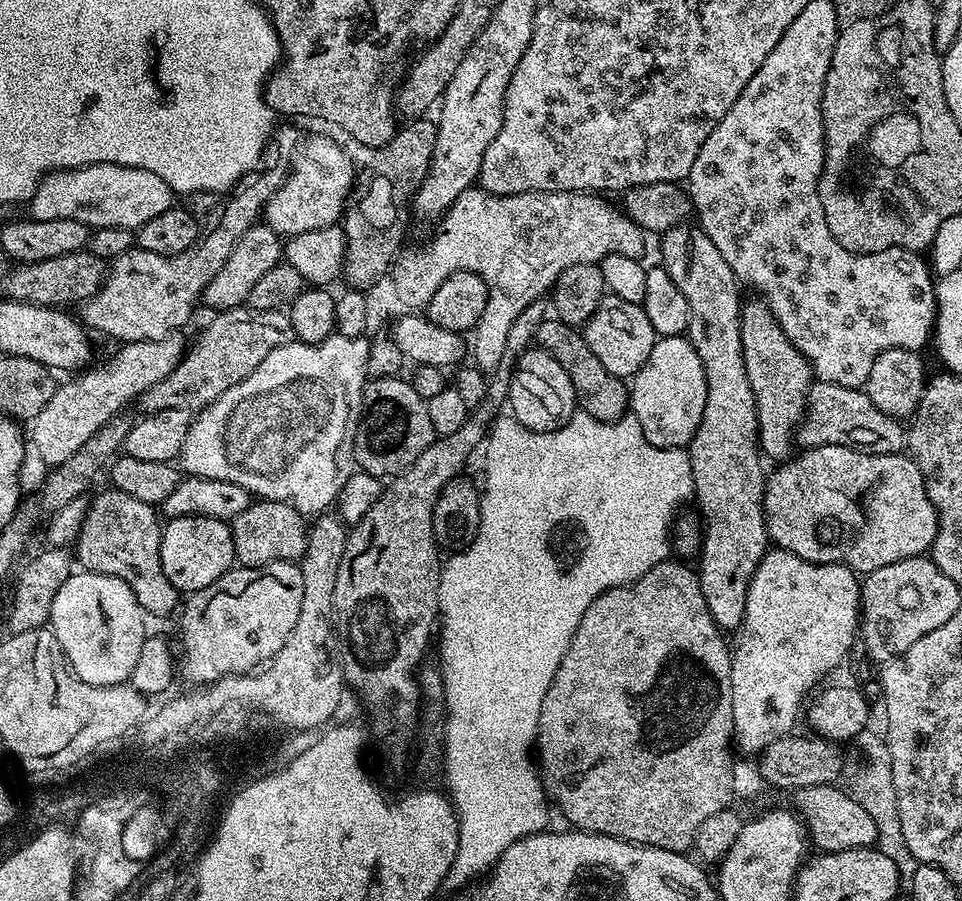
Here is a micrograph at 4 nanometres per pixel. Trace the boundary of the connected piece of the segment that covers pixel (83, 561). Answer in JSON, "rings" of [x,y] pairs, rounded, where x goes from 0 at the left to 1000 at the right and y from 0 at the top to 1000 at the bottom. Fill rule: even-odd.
{"rings":[[[115,539],[109,542],[109,546],[102,547],[100,555],[98,550],[93,558],[84,590],[77,603],[77,617],[82,629],[89,635],[127,642],[155,685],[175,684],[179,678],[180,683],[189,661],[168,633],[166,607],[170,588],[167,569],[157,559],[127,548],[127,544]]]}

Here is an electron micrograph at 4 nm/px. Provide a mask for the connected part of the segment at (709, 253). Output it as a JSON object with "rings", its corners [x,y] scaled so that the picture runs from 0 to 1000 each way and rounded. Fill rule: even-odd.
{"rings":[[[712,246],[689,259],[686,271],[688,295],[701,309],[705,322],[713,326],[713,340],[717,344],[714,375],[726,388],[730,397],[730,411],[734,415],[734,455],[730,455],[730,468],[715,492],[713,498],[717,517],[721,526],[721,559],[728,567],[730,578],[730,598],[726,614],[726,638],[734,673],[740,683],[740,689],[749,699],[768,698],[773,689],[775,655],[788,624],[792,624],[794,614],[800,607],[798,589],[794,583],[794,539],[796,519],[790,516],[790,478],[788,477],[788,455],[784,446],[784,433],[780,433],[780,420],[775,420],[775,402],[771,397],[771,371],[769,370],[769,343],[771,341],[770,316],[763,300],[755,295],[755,286],[746,282],[746,273],[726,251],[718,253]]]}

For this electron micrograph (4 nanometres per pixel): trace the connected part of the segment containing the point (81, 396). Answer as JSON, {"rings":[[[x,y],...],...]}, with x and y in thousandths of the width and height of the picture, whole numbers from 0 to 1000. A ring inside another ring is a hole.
{"rings":[[[180,371],[173,374],[172,377],[144,377],[138,382],[129,382],[122,385],[125,387],[117,393],[113,404],[108,404],[105,408],[93,407],[90,411],[68,421],[71,423],[68,426],[65,423],[59,430],[56,442],[52,442],[52,446],[48,446],[48,451],[44,451],[44,459],[40,459],[32,466],[32,496],[33,493],[37,496],[38,504],[50,514],[50,517],[69,513],[69,508],[73,508],[73,504],[77,504],[77,499],[81,499],[81,495],[85,495],[85,491],[89,491],[89,486],[94,486],[94,482],[101,479],[115,462],[126,461],[132,454],[129,452],[136,444],[138,447],[153,431],[160,428],[160,424],[173,420],[173,415],[177,415],[183,410],[193,390],[193,382],[191,383],[185,374],[186,372]]]}

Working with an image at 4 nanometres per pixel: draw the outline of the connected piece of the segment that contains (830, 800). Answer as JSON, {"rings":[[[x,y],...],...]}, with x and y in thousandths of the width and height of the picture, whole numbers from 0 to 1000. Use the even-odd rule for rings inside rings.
{"rings":[[[856,870],[834,875],[826,880],[826,900],[836,911],[838,928],[849,937],[852,946],[874,946],[889,941],[905,941],[911,936],[911,918],[909,908],[892,895],[892,890],[880,878],[877,879],[869,870]]]}

